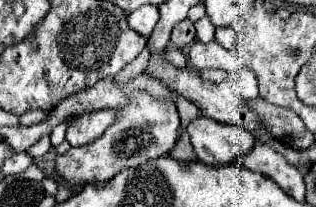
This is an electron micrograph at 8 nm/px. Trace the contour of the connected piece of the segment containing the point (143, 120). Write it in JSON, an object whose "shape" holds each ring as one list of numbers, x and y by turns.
{"shape":[[146,91,132,93,128,101,126,107,118,109,116,121,102,133,102,137,82,147,70,147,64,155,56,155,56,173,68,185,108,181,124,169,138,167,172,151,180,137,180,117,174,101,156,99]]}

